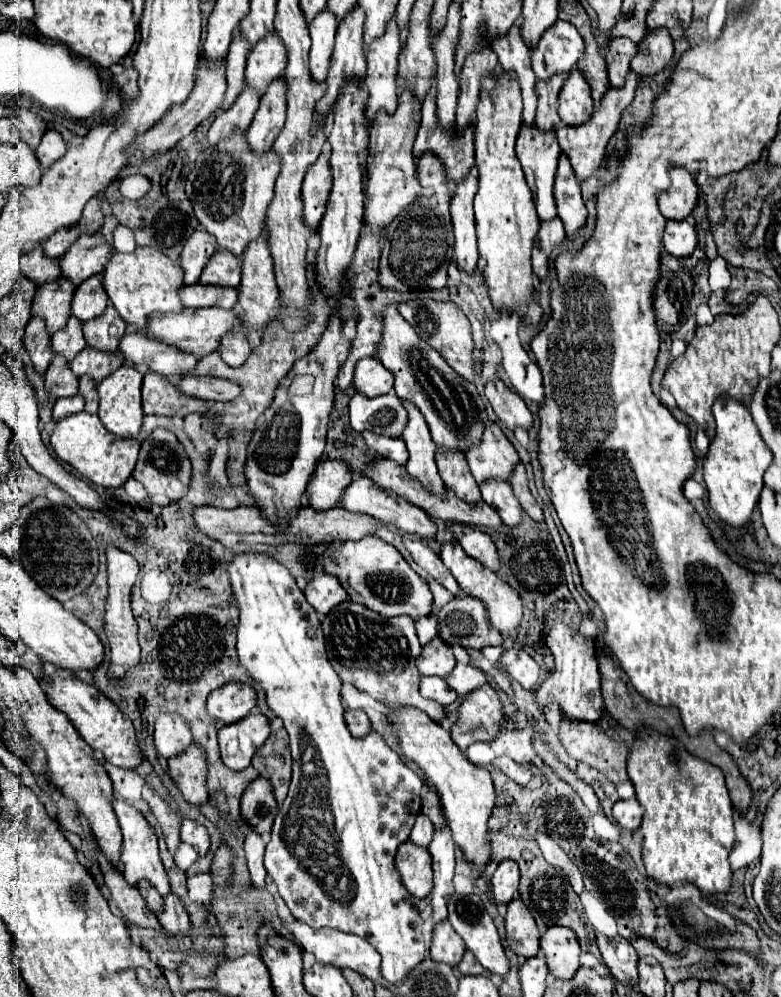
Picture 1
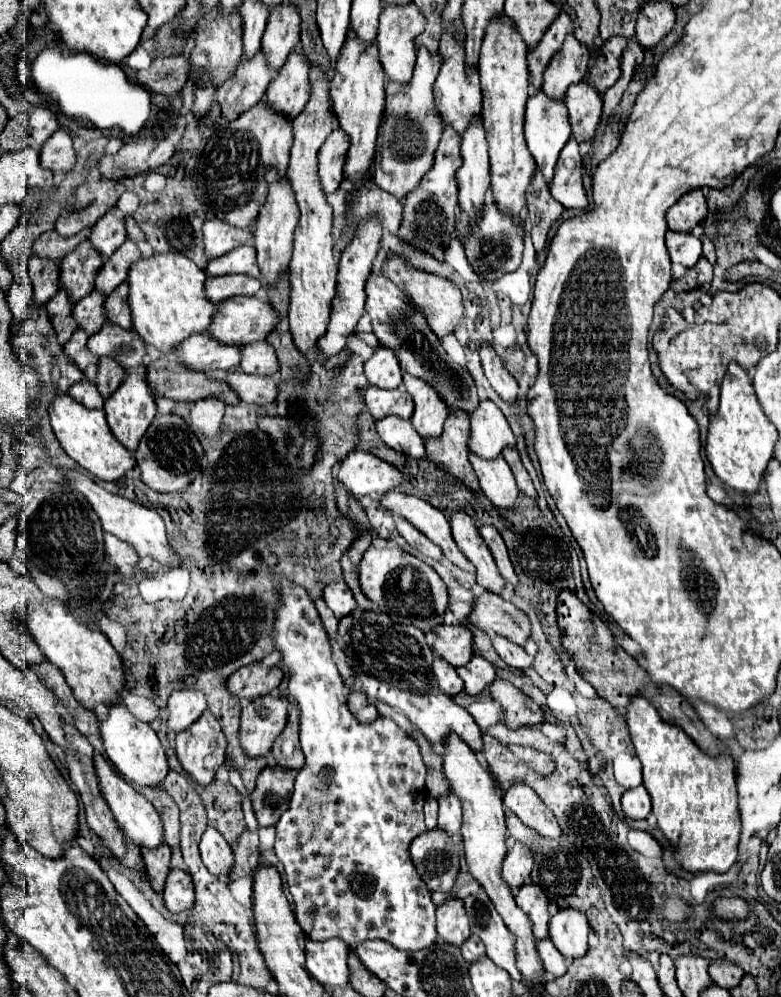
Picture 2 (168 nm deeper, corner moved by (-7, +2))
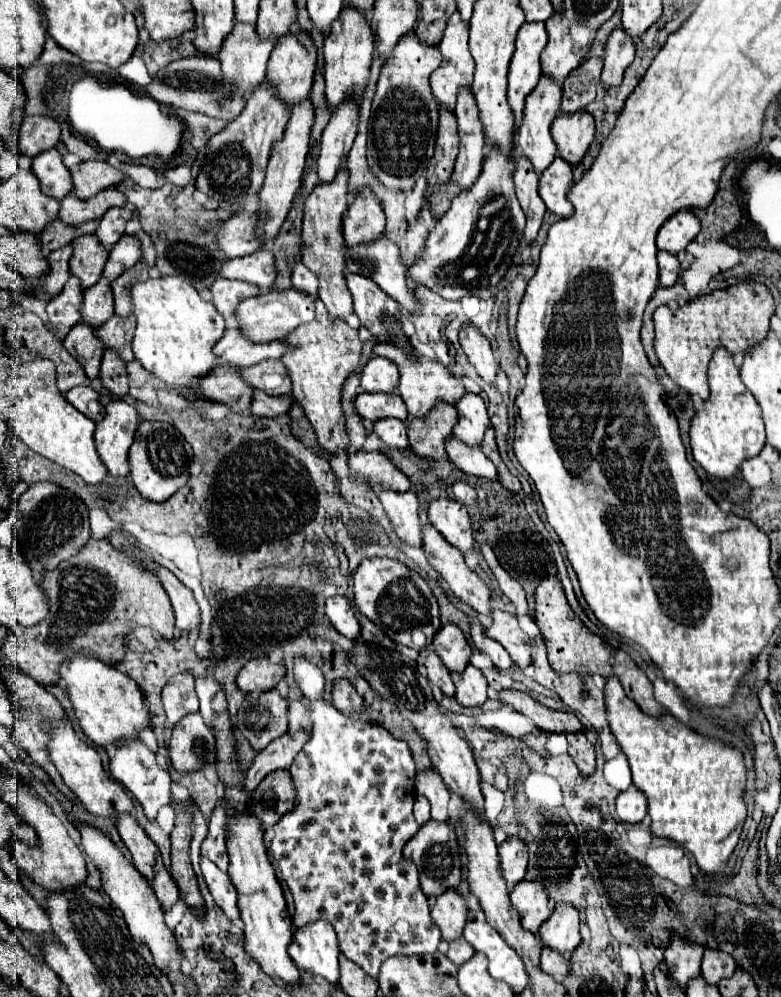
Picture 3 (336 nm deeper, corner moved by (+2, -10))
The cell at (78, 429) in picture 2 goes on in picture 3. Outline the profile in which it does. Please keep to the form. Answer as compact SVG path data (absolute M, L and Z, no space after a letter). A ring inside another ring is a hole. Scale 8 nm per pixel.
M28 361L20 365L14 379L16 385L16 403L10 409L10 421L22 441L38 455L58 463L64 469L74 471L86 483L100 483L108 475L104 463L100 461L92 435L94 421L74 409L62 393L56 389L56 371L52 361Z

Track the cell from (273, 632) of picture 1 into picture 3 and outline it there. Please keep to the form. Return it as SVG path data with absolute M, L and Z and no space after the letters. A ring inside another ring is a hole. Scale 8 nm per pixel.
M294 661L294 679L304 699L310 701L314 735L292 761L290 773L298 795L294 809L274 825L270 853L292 891L296 905L294 925L302 927L316 919L330 921L336 929L340 951L376 979L382 961L390 955L434 953L440 943L440 929L434 925L428 899L418 885L418 869L402 855L402 847L420 827L412 815L414 759L408 743L392 737L382 725L350 719L336 707L318 703L324 693L324 677L310 661Z

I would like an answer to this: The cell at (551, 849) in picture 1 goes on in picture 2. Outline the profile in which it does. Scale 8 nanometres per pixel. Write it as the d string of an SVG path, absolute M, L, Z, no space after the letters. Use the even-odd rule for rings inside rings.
M517 783L517 785L513 785L511 791L505 793L503 801L505 801L505 807L515 811L515 815L527 827L535 829L545 839L559 839L561 827L555 821L555 815L551 813L551 809L547 809L543 805L543 801L537 797L537 793L533 789Z

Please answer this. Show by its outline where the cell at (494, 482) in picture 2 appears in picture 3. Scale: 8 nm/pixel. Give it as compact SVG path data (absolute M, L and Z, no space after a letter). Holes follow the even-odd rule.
M454 435L446 437L446 453L448 457L468 475L478 475L478 477L492 477L496 479L496 467L494 463L488 461L488 457L482 453L480 447L470 447L462 445L462 441L456 441Z

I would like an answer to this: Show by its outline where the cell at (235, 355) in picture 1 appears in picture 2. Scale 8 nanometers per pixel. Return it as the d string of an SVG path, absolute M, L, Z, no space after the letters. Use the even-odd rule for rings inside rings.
M255 341L241 347L241 369L251 375L275 375L279 363L267 341Z

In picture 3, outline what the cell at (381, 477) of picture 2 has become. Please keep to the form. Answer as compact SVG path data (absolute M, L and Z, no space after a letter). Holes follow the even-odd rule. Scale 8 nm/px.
M356 451L348 457L350 477L364 477L366 481L374 479L380 487L392 487L394 491L408 491L412 481L404 475L384 453L380 451Z

